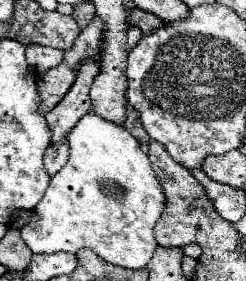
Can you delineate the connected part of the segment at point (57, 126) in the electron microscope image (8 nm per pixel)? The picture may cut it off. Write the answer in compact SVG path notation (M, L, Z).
M99 58L85 60L85 64L81 64L79 68L77 80L71 86L71 90L51 112L45 114L47 124L51 128L51 146L57 146L61 138L65 138L67 132L77 124L77 120L91 110L89 90L97 72L99 72Z

